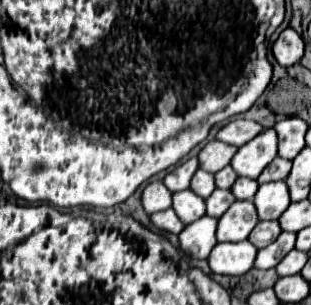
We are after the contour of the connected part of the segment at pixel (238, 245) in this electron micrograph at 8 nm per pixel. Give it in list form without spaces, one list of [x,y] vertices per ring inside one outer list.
[[[219,242],[211,254],[209,254],[209,268],[213,274],[225,274],[225,276],[241,276],[245,274],[255,260],[257,248],[243,242]]]

